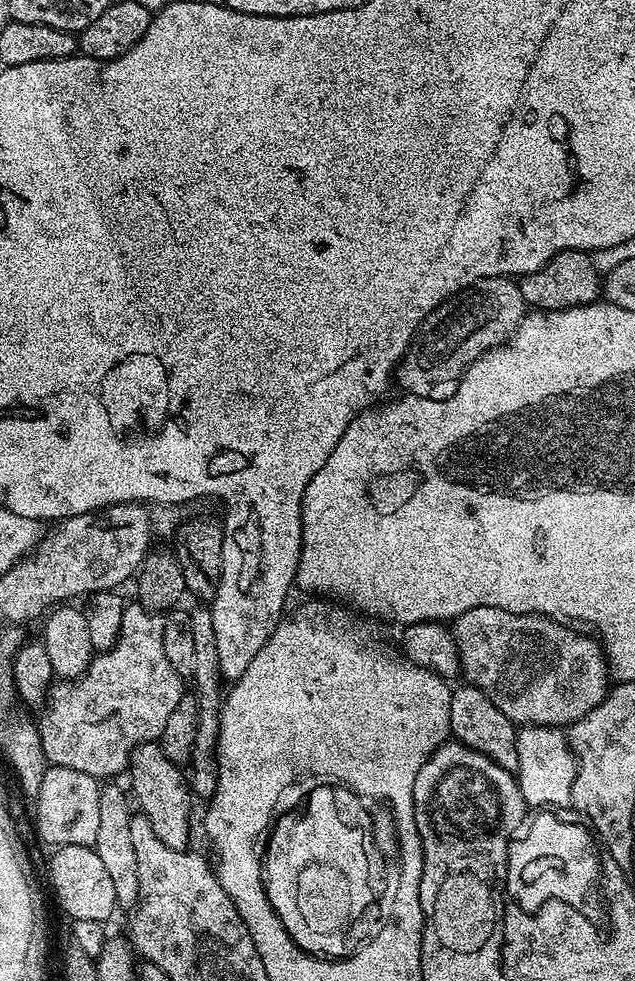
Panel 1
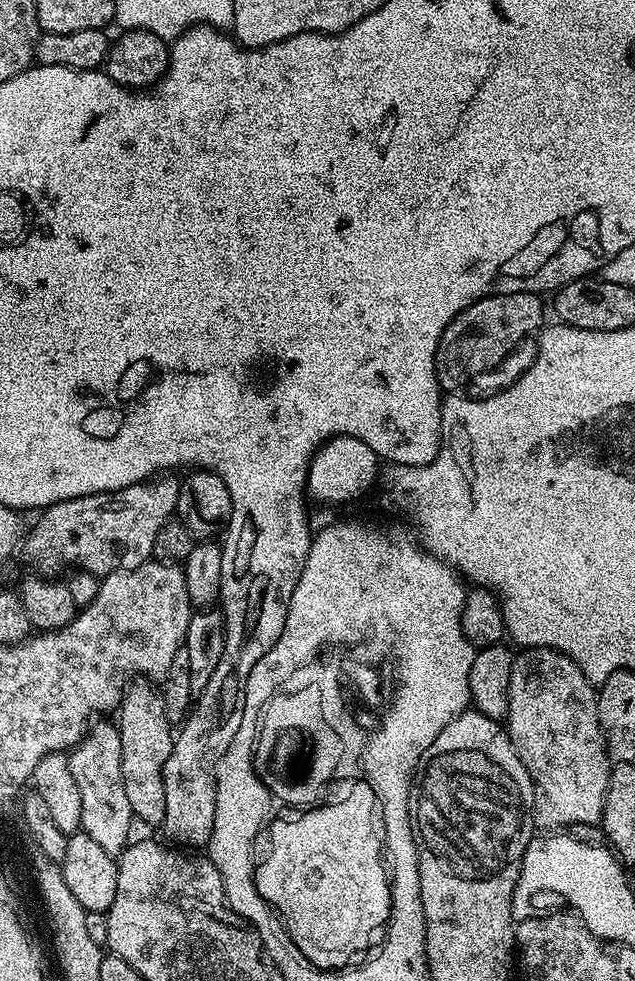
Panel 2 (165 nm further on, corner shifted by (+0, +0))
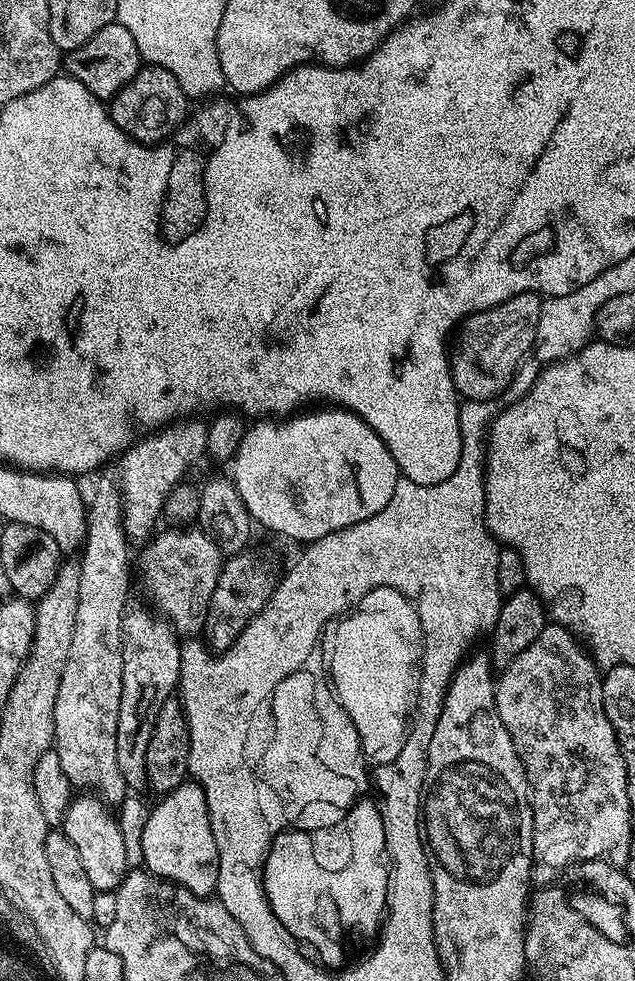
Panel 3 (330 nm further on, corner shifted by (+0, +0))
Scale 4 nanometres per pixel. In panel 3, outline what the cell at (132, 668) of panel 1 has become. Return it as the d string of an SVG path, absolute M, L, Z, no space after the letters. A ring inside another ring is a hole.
M172 526L164 531L168 532L157 531L146 544L144 584L152 588L151 603L159 615L170 621L177 633L203 633L207 607L221 571L220 547L207 532L196 526Z

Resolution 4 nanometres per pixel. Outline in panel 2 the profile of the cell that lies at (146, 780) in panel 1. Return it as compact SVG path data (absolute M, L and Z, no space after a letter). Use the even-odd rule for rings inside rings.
M136 682L131 685L123 703L118 709L118 727L122 738L122 783L126 786L126 795L130 802L130 810L137 821L144 824L163 825L166 814L166 786L164 785L164 767L166 758L170 758L174 726L166 718L164 703L159 691L151 683Z

